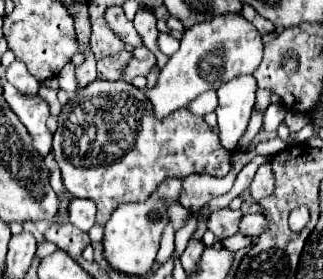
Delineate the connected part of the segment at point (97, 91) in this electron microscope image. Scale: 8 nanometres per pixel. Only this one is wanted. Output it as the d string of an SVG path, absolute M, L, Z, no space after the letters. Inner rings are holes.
M95 80L89 86L77 90L59 114L59 126L53 136L53 150L65 188L77 198L95 200L99 226L107 224L119 204L147 200L147 196L151 196L151 192L155 192L155 188L165 178L183 178L195 172L223 178L231 168L229 152L223 150L219 136L211 132L211 126L207 126L201 116L195 116L181 108L171 116L157 120L145 92L123 80Z

